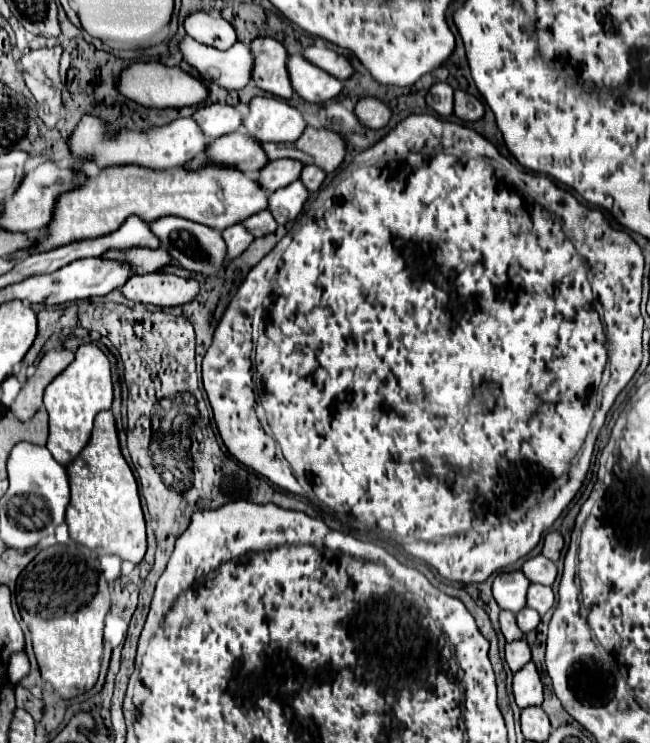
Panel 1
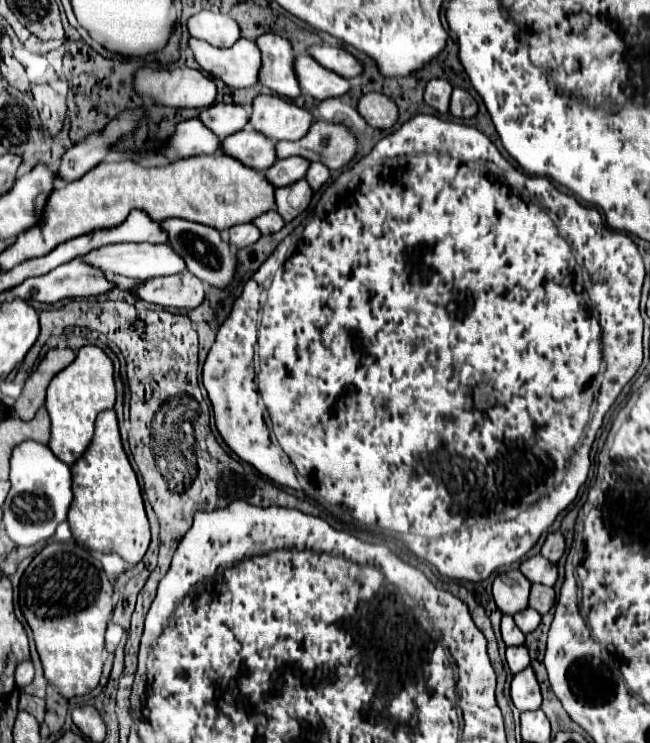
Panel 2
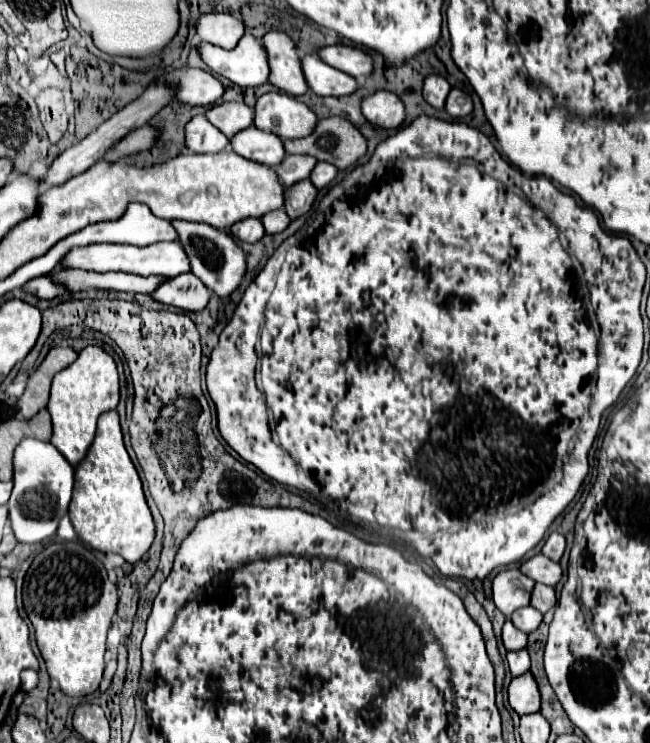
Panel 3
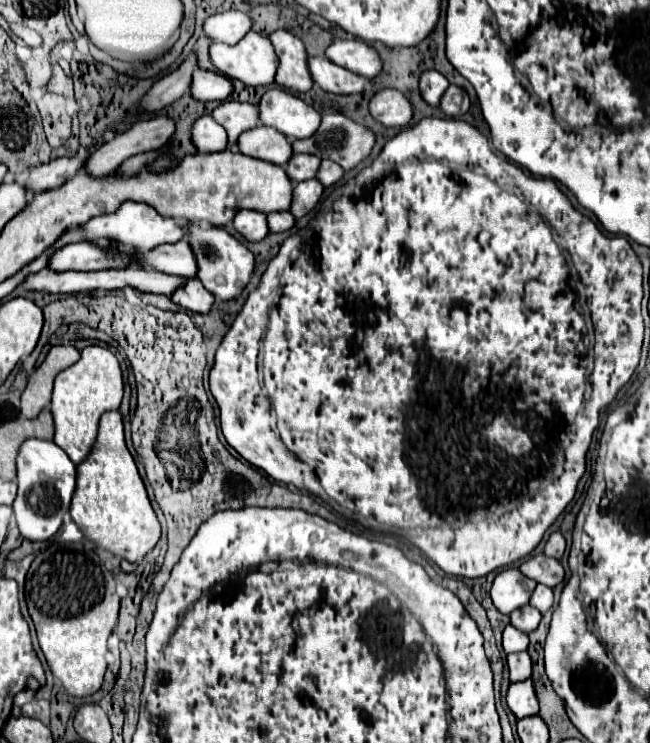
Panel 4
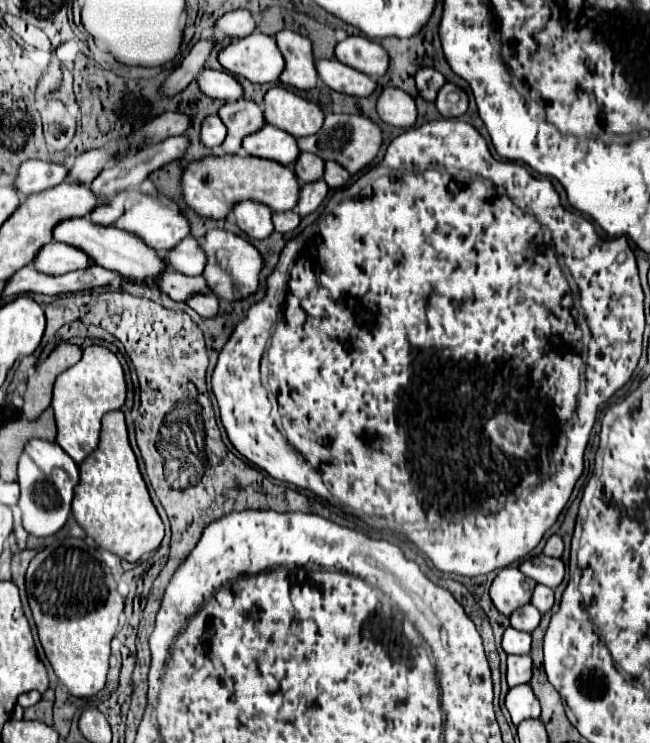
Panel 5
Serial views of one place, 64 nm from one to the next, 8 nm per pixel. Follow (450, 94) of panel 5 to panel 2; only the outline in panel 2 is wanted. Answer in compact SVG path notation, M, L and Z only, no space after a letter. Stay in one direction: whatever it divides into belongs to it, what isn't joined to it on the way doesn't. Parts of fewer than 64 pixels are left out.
M454 88L450 98L450 114L456 118L470 118L478 112L476 100L462 88Z

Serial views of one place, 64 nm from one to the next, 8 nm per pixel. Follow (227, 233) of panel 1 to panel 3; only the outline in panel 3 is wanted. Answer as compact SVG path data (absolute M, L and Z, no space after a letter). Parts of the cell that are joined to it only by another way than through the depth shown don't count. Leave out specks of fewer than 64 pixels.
M244 218L242 222L238 222L238 224L234 224L232 228L232 234L238 238L238 240L242 240L242 242L258 242L266 232L264 232L264 226L262 226L262 222L258 220L258 218Z

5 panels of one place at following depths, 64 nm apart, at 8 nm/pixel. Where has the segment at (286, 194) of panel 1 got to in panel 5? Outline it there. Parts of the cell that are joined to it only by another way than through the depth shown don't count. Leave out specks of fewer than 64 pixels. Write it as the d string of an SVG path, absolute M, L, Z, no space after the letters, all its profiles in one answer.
M318 180L318 182L312 182L312 184L302 184L302 192L300 192L296 212L300 216L306 216L306 214L314 212L322 204L322 200L326 198L328 190L330 188L328 188L328 184L324 180Z

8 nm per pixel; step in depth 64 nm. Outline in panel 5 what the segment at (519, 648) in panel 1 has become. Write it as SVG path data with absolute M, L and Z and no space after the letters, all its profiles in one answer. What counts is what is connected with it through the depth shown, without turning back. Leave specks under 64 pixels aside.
M508 656L506 678L508 678L510 688L518 684L528 684L532 678L532 658L530 656Z

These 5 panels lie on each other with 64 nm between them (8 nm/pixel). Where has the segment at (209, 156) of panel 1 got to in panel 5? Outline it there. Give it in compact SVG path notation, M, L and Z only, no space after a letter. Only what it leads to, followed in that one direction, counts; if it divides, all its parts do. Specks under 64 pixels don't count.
M266 124L260 132L246 136L242 146L250 156L270 158L270 160L282 162L286 166L294 166L294 162L298 160L298 154L300 154L296 138L270 124Z

